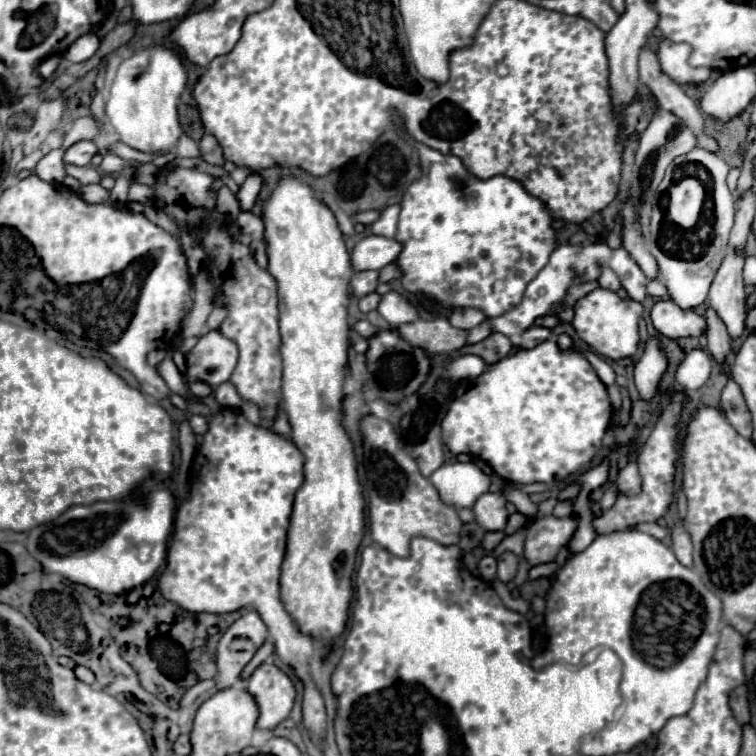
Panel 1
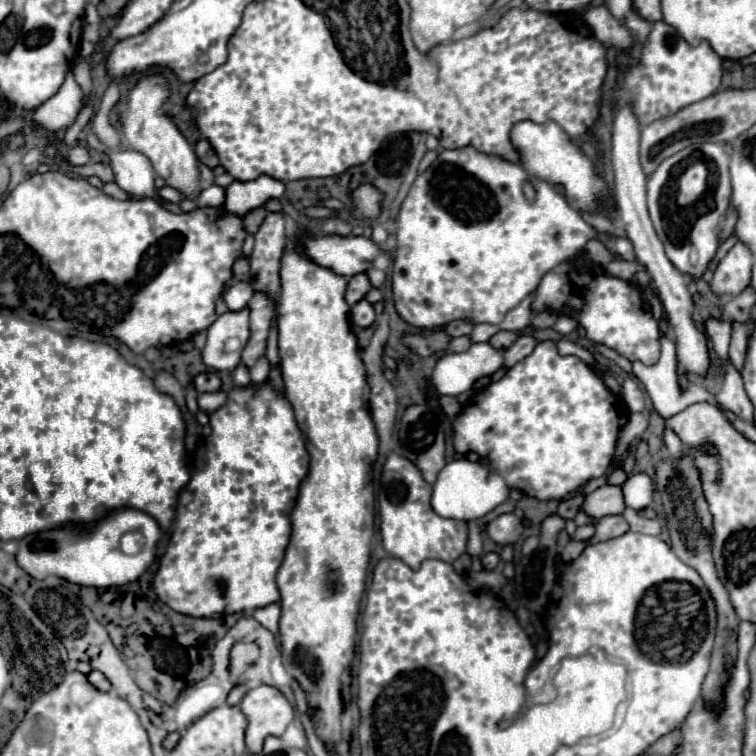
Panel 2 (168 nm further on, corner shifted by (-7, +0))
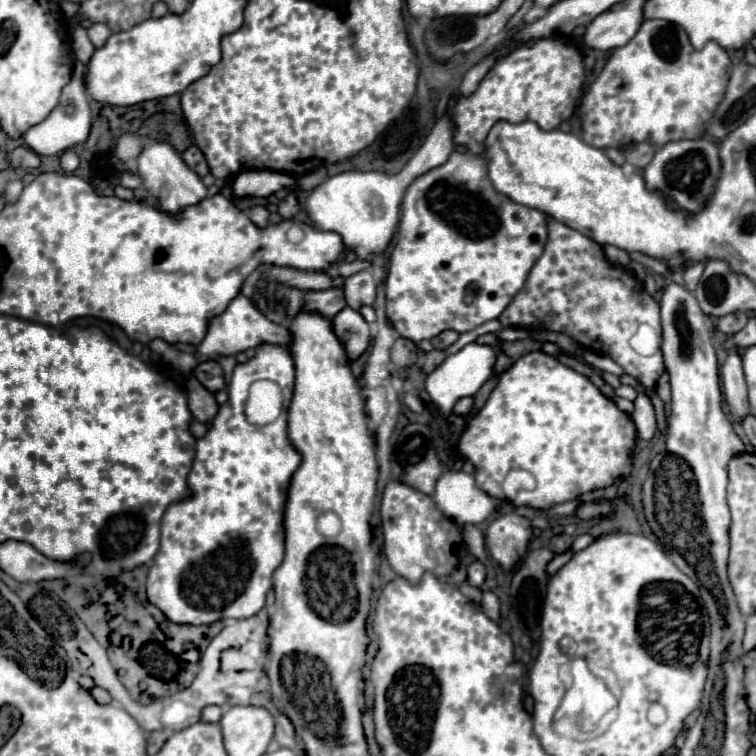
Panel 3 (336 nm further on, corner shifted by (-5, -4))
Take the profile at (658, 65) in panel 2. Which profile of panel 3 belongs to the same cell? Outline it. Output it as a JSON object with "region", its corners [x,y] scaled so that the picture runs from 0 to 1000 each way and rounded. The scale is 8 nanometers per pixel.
{"region":[[[873,25],[852,28],[847,41],[825,62],[812,65],[796,97],[772,123],[770,139],[765,144],[770,157],[770,184],[791,197],[820,197],[825,192],[847,187],[868,189],[870,194],[876,194],[897,184],[923,184],[931,179],[931,157],[937,157],[937,152],[942,152],[942,147],[950,142],[963,104],[966,75],[955,62],[950,62],[950,57],[939,54],[929,67],[921,67],[902,36]]]}

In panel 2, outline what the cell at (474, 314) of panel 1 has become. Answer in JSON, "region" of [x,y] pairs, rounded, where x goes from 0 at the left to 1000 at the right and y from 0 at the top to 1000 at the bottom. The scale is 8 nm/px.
{"region":[[[598,425],[587,433],[587,438],[595,443],[595,446],[611,446],[611,443],[622,443],[624,438],[624,427],[616,427],[616,425]]]}

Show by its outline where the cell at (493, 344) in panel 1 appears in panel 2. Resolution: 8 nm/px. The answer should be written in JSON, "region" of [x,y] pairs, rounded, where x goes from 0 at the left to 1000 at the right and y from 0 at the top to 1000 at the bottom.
{"region":[[[659,438],[651,448],[648,448],[648,456],[656,459],[656,462],[672,462],[690,440],[683,440],[683,438]]]}

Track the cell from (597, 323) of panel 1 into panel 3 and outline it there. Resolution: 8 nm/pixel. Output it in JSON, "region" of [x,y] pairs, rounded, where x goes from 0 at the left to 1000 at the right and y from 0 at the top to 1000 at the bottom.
{"region":[[[725,287],[725,300],[728,300],[728,313],[720,327],[720,335],[704,353],[696,382],[669,406],[667,417],[661,417],[664,430],[667,433],[683,430],[701,437],[716,433],[754,443],[780,464],[810,472],[817,483],[825,485],[831,496],[841,499],[852,512],[862,515],[878,491],[876,464],[873,464],[876,433],[873,433],[870,401],[844,377],[844,372],[825,353],[810,351],[799,340],[799,332],[788,319],[730,287]]]}

